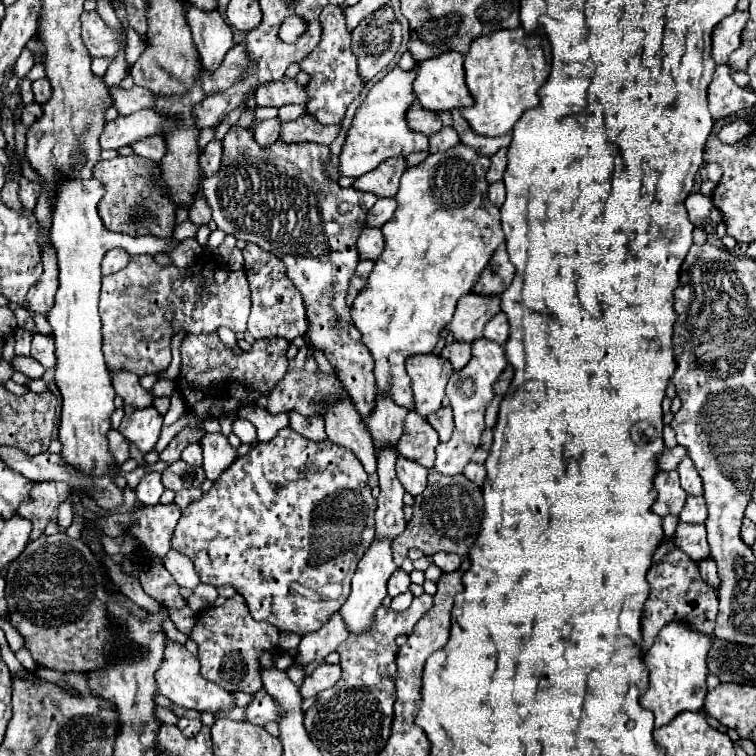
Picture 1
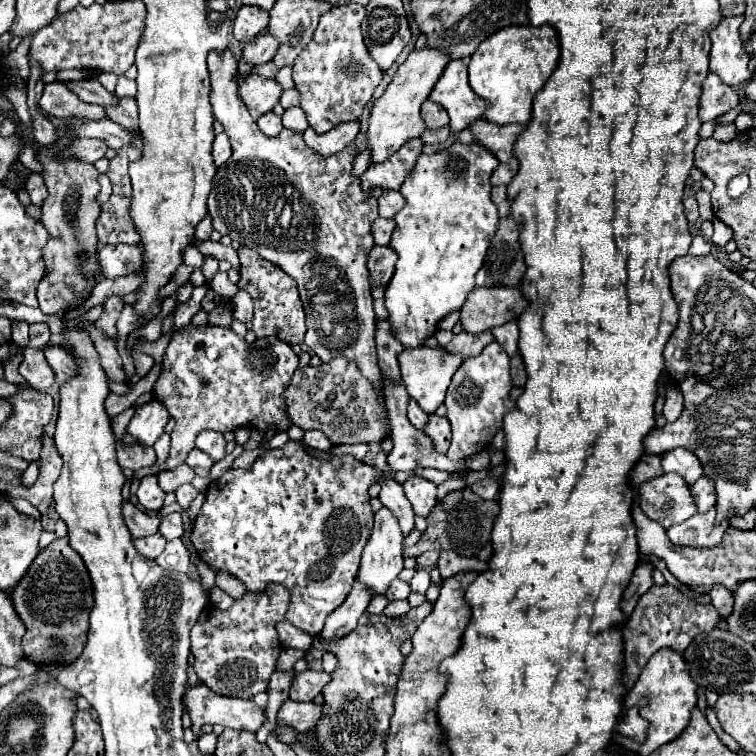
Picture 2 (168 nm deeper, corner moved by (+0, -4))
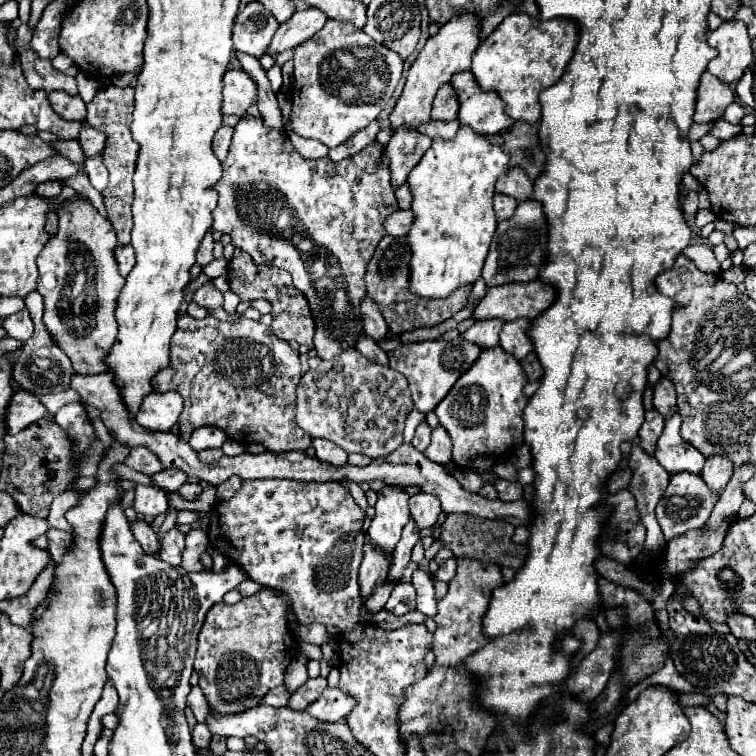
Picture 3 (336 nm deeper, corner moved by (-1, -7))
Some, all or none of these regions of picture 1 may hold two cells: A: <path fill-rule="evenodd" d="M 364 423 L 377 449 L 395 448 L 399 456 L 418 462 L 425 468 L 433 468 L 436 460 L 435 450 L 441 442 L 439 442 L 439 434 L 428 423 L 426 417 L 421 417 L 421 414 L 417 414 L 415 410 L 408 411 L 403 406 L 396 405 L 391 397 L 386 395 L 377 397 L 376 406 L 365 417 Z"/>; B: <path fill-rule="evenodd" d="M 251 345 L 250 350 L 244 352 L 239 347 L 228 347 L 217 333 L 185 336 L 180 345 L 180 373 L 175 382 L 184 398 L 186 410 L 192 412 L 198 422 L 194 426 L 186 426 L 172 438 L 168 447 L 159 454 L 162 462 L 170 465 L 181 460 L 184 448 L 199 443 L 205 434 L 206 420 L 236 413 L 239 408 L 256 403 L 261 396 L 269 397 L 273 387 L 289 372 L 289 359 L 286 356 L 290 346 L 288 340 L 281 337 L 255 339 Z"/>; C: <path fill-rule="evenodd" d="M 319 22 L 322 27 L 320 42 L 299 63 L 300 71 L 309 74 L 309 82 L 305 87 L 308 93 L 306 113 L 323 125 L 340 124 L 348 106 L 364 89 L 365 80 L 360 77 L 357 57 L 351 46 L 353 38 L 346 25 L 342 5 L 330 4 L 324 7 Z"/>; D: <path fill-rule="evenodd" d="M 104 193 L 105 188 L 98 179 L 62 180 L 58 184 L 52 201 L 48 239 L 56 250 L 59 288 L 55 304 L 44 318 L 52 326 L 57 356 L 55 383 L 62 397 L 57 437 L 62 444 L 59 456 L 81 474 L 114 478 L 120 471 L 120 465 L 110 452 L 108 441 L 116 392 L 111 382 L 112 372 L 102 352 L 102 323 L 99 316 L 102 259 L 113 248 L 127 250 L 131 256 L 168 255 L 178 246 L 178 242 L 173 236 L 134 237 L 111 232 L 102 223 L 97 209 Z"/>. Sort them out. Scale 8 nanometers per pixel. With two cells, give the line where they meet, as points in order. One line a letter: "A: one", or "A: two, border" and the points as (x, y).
A: two, border (409, 411), (403, 420), (402, 432), (394, 447)
B: one
C: one
D: one

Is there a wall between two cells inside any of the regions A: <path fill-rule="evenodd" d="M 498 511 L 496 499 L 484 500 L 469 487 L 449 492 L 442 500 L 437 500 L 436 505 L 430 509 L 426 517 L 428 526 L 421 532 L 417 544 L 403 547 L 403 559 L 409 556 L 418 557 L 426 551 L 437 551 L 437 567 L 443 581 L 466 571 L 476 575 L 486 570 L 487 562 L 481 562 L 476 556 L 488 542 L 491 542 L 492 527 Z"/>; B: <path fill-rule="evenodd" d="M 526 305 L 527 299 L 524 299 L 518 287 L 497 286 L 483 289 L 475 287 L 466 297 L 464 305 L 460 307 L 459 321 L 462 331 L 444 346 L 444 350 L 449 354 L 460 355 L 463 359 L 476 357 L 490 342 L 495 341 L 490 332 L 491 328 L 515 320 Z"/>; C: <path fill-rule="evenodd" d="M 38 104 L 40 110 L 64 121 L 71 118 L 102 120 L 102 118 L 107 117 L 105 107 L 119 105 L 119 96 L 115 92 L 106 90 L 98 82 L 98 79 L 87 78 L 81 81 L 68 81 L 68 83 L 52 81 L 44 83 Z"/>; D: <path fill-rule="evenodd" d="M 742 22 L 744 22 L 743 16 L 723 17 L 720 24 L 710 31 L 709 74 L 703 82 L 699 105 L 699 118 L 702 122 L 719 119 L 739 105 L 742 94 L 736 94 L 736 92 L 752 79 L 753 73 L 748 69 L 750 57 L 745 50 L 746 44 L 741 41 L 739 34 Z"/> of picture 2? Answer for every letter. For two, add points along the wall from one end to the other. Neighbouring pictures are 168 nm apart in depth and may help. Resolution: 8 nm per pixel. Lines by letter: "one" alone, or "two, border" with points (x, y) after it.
A: two, border (438, 552), (451, 549), (461, 555), (475, 557)
B: two, border (462, 331), (469, 333), (489, 331)
C: two, border (67, 83), (66, 85), (82, 100), (104, 107)
D: two, border (709, 72), (715, 73), (728, 85), (738, 88)

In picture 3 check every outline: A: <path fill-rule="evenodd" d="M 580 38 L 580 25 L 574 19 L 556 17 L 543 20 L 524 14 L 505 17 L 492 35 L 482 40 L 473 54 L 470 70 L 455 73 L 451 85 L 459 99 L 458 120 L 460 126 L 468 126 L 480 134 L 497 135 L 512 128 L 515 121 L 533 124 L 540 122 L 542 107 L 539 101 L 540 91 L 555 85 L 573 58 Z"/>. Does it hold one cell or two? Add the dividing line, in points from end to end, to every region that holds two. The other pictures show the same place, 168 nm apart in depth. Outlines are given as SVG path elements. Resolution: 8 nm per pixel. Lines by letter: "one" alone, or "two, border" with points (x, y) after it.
A: two, border (469, 70), (481, 87), (492, 89), (500, 97), (505, 104), (504, 111), (514, 121)

